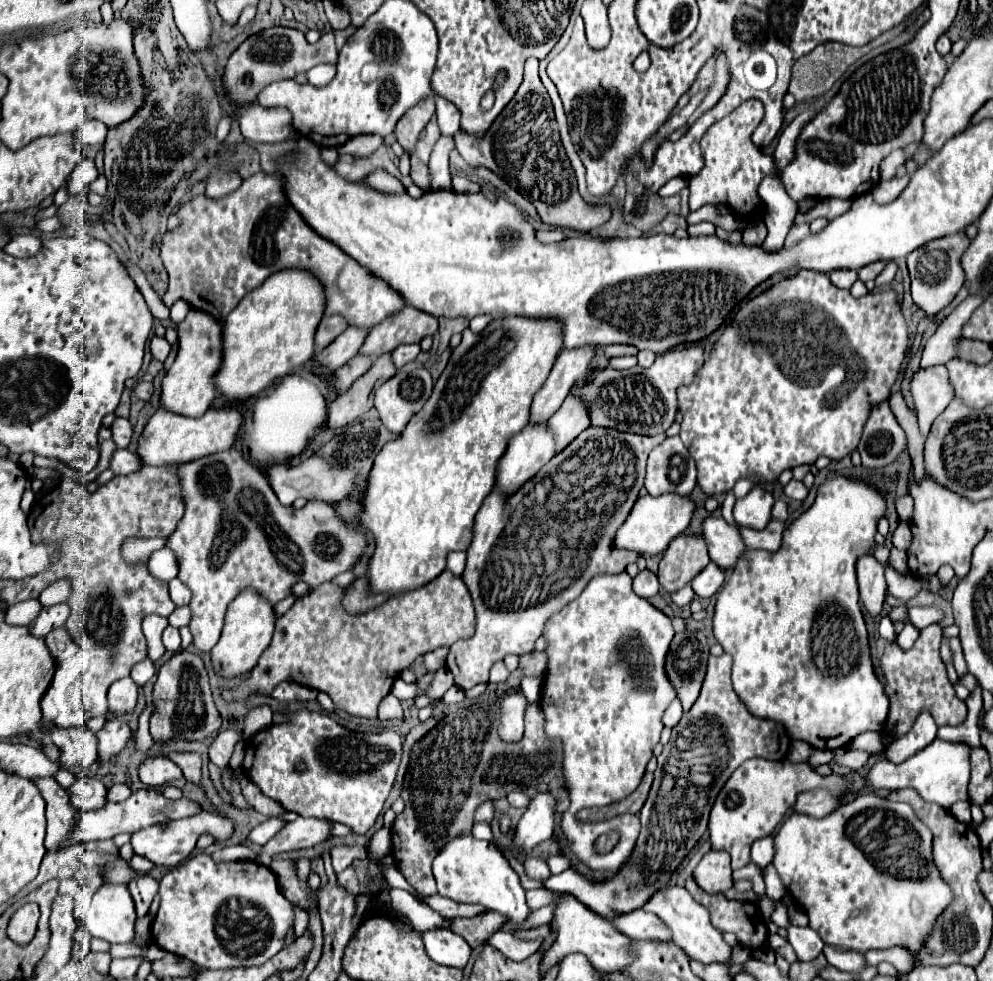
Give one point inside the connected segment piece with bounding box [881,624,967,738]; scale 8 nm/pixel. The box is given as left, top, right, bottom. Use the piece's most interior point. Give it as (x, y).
(919, 670)

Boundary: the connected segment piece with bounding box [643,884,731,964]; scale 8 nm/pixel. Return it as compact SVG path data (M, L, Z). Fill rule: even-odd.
M677 886L675 888L661 888L657 890L649 902L643 904L643 910L647 912L653 912L661 918L661 922L665 922L665 926L673 932L673 942L677 946L681 946L691 960L699 960L703 964L709 964L709 962L729 962L729 956L731 956L731 946L727 946L723 942L723 936L721 932L717 932L709 920L709 910L699 904L683 886Z

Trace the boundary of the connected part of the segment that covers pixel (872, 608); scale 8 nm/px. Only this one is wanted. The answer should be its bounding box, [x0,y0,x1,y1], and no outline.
[857,554,885,616]

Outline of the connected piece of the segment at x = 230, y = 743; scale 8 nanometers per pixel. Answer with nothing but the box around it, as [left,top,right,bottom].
[209,730,241,768]

